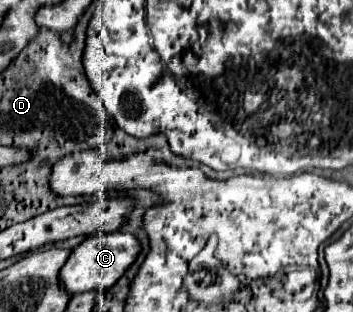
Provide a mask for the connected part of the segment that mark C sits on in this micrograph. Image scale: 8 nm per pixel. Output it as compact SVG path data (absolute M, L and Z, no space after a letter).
M115 231L115 233L101 233L95 237L87 237L81 245L77 245L71 251L65 267L61 269L61 275L59 275L61 285L73 295L83 293L83 291L91 291L91 289L99 289L99 291L109 289L137 261L139 253L141 253L141 243L131 233Z

